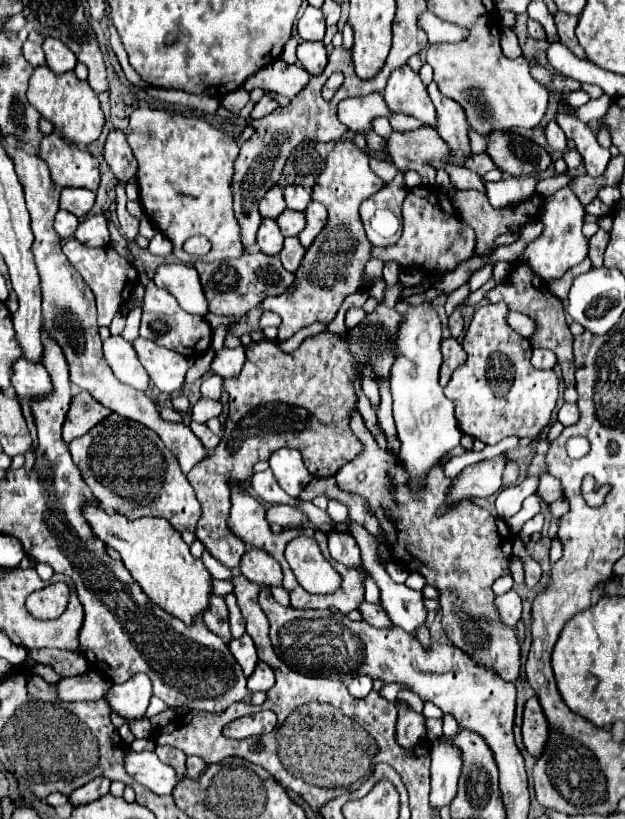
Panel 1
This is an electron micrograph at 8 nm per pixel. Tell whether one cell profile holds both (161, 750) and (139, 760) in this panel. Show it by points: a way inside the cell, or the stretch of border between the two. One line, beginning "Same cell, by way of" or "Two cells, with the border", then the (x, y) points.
Two cells, with the border (155, 752), (156, 755), (160, 758), (160, 761), (163, 761), (164, 763), (170, 765), (171, 767), (173, 767), (173, 769), (175, 769), (179, 781)

